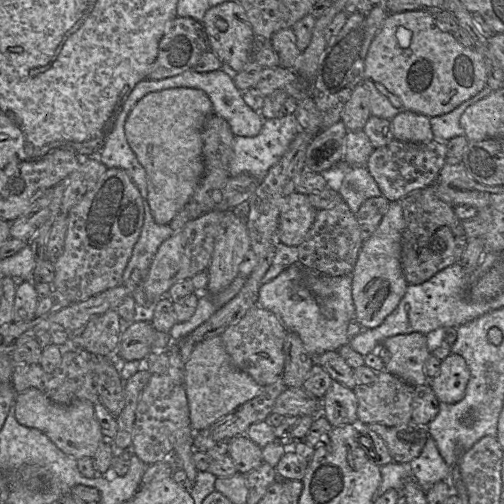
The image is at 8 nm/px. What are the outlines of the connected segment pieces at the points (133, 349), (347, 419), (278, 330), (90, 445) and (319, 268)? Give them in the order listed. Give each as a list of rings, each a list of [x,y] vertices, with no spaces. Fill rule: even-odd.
[[[133,321],[124,326],[117,353],[124,361],[144,361],[153,352],[156,330],[150,321]]]
[[[333,381],[322,398],[322,413],[332,427],[357,424],[357,398],[354,390]]]
[[[254,306],[220,336],[235,366],[249,374],[259,385],[268,386],[282,377],[285,366],[284,341],[287,332],[273,312]]]
[[[29,388],[16,396],[17,421],[27,427],[33,427],[43,432],[64,453],[75,459],[93,457],[100,444],[105,441],[102,430],[95,415],[94,403],[88,400],[76,400],[70,404],[53,403],[44,393],[36,388]]]
[[[342,200],[331,209],[317,210],[315,220],[305,238],[298,246],[298,263],[309,271],[336,277],[352,273],[363,240],[355,214]]]

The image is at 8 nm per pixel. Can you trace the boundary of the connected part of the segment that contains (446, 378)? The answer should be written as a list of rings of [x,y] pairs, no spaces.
[[[451,352],[442,360],[439,374],[429,384],[440,403],[455,404],[463,399],[469,378],[465,359]]]

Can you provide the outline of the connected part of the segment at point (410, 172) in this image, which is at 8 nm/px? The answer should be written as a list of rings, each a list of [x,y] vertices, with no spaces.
[[[393,139],[389,144],[375,148],[365,167],[376,181],[382,196],[390,202],[399,202],[410,193],[432,186],[447,162],[446,142],[413,143]]]

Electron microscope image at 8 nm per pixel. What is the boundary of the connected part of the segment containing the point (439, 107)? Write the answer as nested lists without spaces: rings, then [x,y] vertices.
[[[411,10],[387,16],[369,47],[362,83],[369,90],[371,114],[391,120],[406,111],[429,118],[447,114],[478,94],[487,85],[487,78],[487,57],[484,54],[464,47],[451,33],[441,31],[431,13]]]

